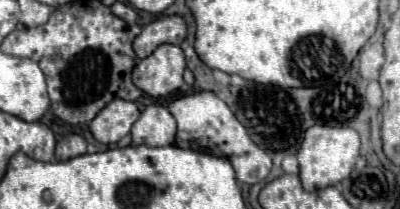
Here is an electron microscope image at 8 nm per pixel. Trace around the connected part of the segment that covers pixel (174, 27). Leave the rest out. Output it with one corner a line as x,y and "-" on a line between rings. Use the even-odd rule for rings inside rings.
163,16
143,28
133,42
133,50
139,58
147,58
161,44
181,44
185,34
187,26
181,16

